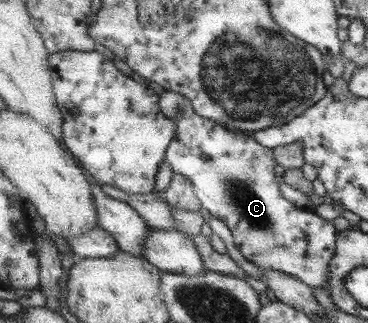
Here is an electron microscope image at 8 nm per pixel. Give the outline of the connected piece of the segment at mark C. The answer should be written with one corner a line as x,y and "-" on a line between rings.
164,90
161,94
161,109
178,126
174,145
167,150
166,161
174,168
175,174
183,174
194,183
195,194
203,208
230,229
241,254
260,270
280,270
304,281
308,286
329,290
330,262
338,248
336,226
332,221
317,216
313,210
294,206
280,194
278,176
274,172
277,159
274,149
265,147
254,137
231,132
226,125
202,117
194,110
192,102
180,93

